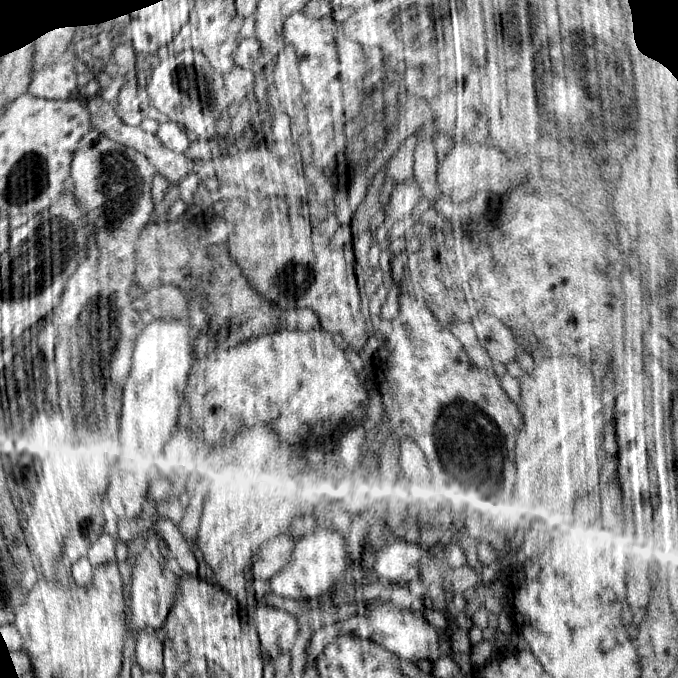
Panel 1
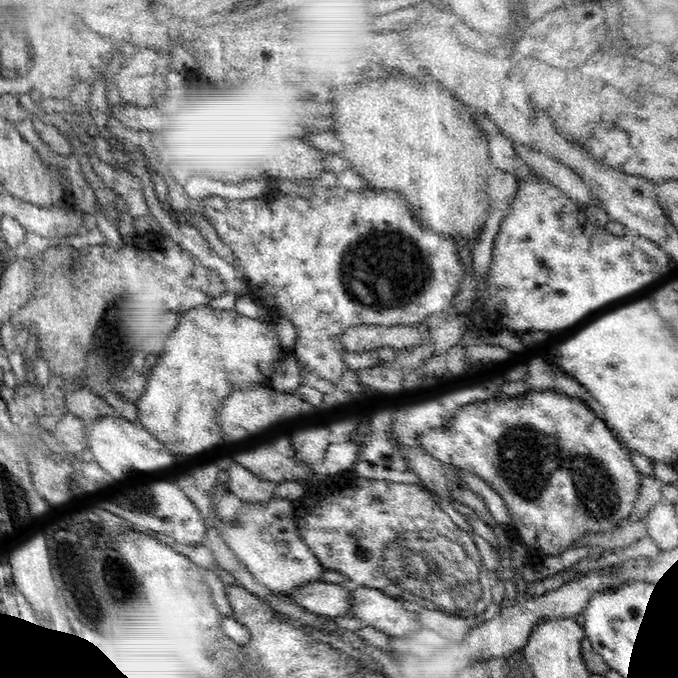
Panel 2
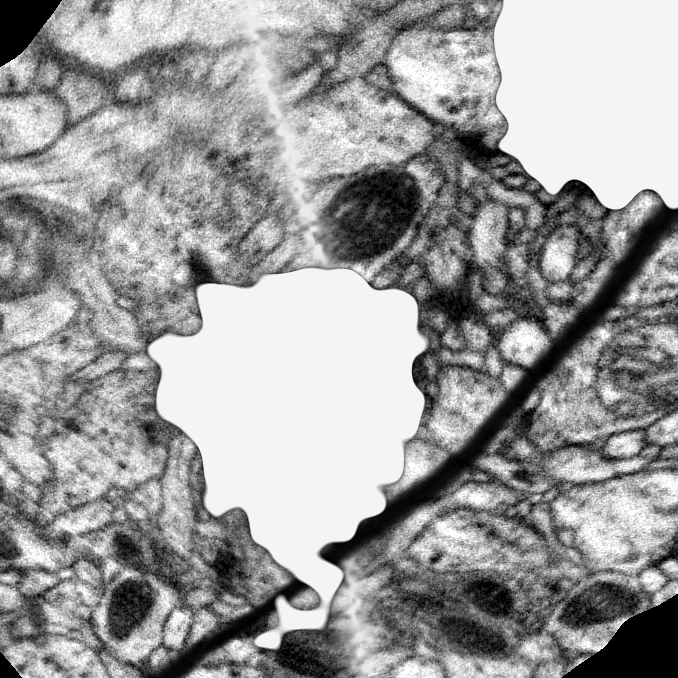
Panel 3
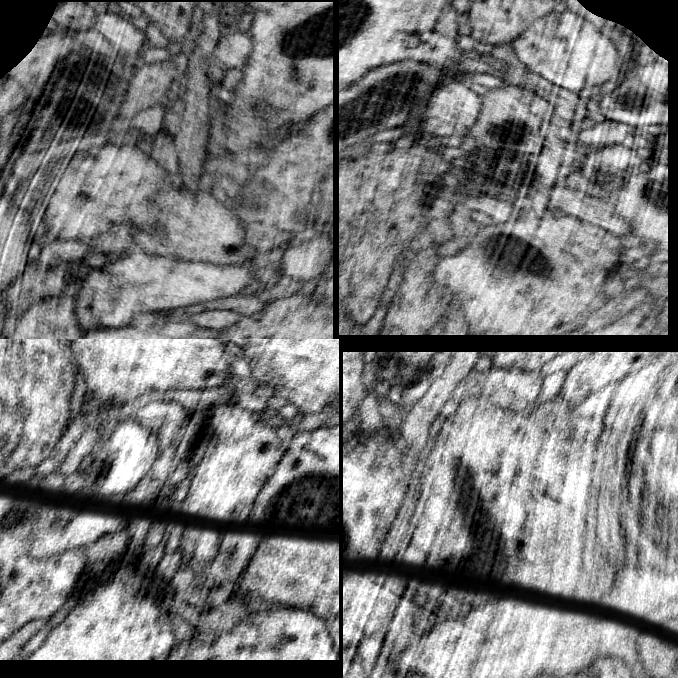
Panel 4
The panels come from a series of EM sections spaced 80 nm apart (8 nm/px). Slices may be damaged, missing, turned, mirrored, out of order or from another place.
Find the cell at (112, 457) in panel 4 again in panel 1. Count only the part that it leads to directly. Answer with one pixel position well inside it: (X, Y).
(313, 566)

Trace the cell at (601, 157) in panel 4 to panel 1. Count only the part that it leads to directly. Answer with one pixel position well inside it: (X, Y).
(285, 88)

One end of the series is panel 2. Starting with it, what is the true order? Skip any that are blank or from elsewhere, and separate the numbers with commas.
2, 1, 3, 4

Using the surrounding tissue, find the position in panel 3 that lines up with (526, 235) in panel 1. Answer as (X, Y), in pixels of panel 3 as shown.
(138, 259)

